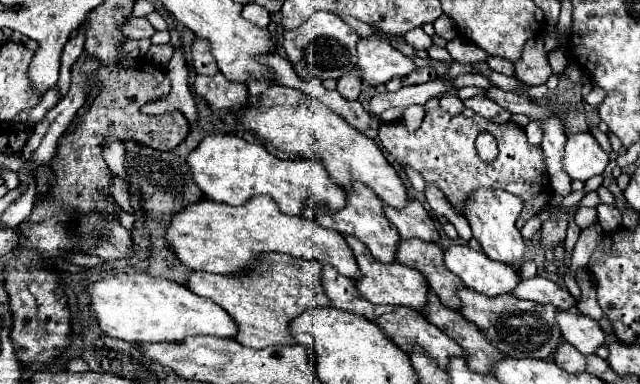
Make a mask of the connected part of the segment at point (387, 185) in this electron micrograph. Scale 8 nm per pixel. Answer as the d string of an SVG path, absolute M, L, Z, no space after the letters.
M272 84L262 96L262 106L250 108L242 114L242 124L252 130L262 142L272 142L278 150L302 158L324 158L324 168L328 176L344 190L352 190L354 182L362 182L372 188L388 206L392 208L406 208L410 202L408 188L398 176L398 172L388 164L380 146L368 138L366 134L358 132L338 114L328 110L324 104L306 98L300 90L286 88L280 84Z

